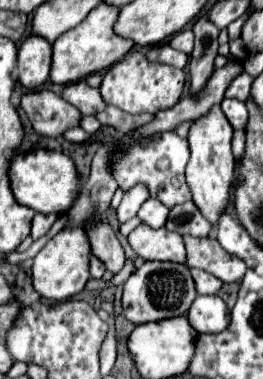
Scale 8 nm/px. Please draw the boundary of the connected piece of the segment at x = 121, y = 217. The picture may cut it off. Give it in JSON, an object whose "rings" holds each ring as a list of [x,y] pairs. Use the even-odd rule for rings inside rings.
{"rings":[[[136,184],[132,190],[124,192],[124,198],[116,210],[118,214],[118,222],[128,222],[130,218],[136,216],[136,212],[140,210],[140,206],[150,198],[148,190],[144,188],[144,184]]]}

